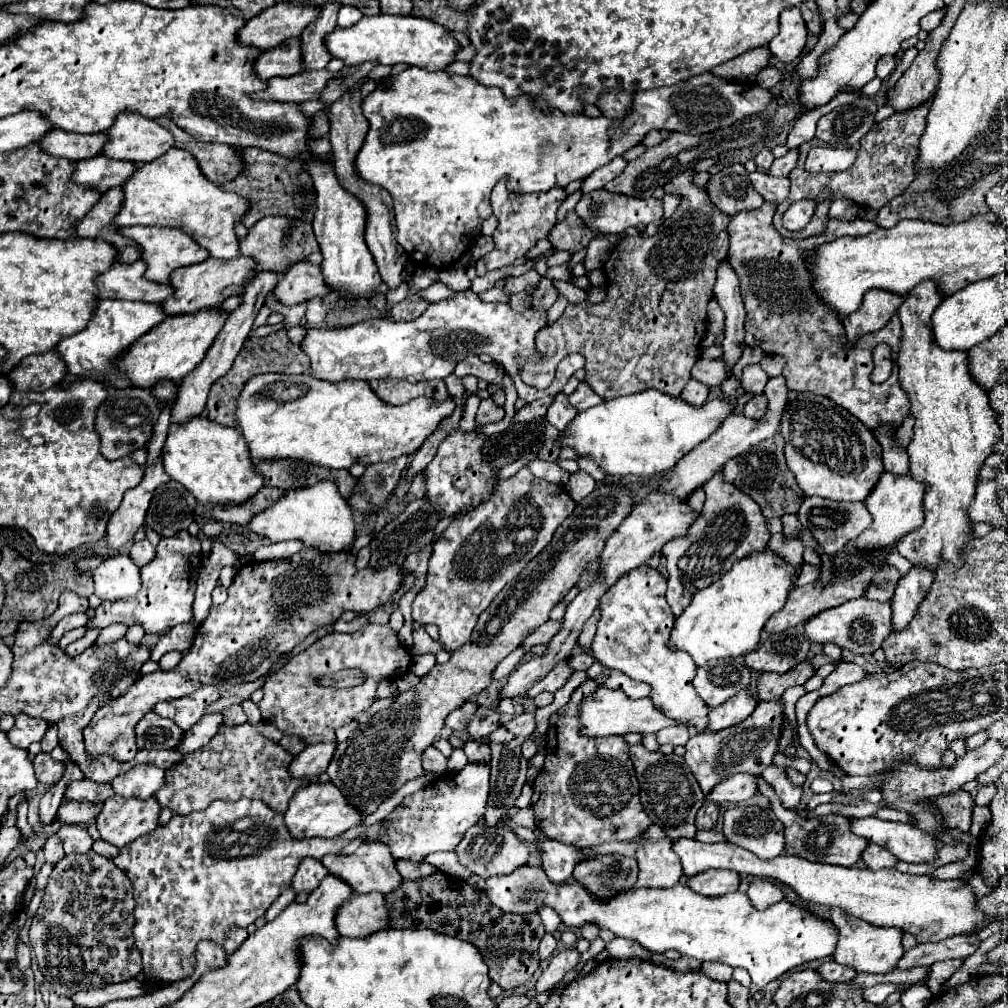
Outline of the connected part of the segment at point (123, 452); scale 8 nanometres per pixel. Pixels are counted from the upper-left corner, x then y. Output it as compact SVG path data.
M110 386L110 396L98 408L98 418L96 418L96 430L100 432L100 440L102 440L100 450L104 458L118 460L118 458L130 456L134 450L144 448L144 444L152 438L154 424L158 422L160 412L162 408L150 390L144 390L144 388L116 390Z

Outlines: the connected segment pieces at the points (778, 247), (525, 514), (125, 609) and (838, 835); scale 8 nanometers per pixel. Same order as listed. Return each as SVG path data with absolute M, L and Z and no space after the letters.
M754 172L750 176L756 176L754 188L766 198L766 202L758 210L736 214L736 218L732 218L728 224L728 262L740 278L740 294L746 306L744 344L758 346L770 356L786 358L786 368L782 374L786 378L788 390L828 396L850 414L854 414L870 430L876 430L876 426L888 426L892 430L900 428L902 422L910 416L910 406L908 396L898 382L898 366L894 364L894 370L886 382L870 382L870 354L874 346L888 344L892 350L892 360L898 358L902 330L900 318L894 316L884 328L864 334L854 344L850 344L846 340L840 316L812 290L812 274L804 262L820 244L832 242L842 236L864 236L878 228L876 222L860 218L852 222L830 218L826 230L820 236L810 236L800 242L786 240L774 228L772 216L776 212L774 204L780 204L788 196L788 178L776 178L764 172Z
M524 466L514 476L500 480L496 494L484 506L454 518L434 544L428 562L428 586L412 602L414 622L436 624L440 644L452 652L468 642L478 616L496 594L538 556L552 540L556 528L572 514L572 498L558 484L532 476Z
M182 530L176 534L176 538L162 538L156 548L156 558L140 568L142 576L142 588L136 596L116 602L102 602L96 608L94 620L88 624L106 628L114 622L124 622L128 626L142 624L146 634L158 634L168 632L176 624L184 624L192 620L192 604L194 604L194 592L196 592L196 578L202 566L200 558L200 540L196 536L190 536L188 530Z
M780 798L768 800L770 808L774 810L774 814L780 818L780 822L784 824L784 834L786 834L786 854L794 854L800 856L804 860L810 862L824 862L824 864L838 864L838 866L854 866L860 860L862 850L868 846L868 840L848 832L848 818L838 816L838 814L830 814L824 816L820 820L808 820L808 818L800 818L800 816L792 816L792 810L784 810Z

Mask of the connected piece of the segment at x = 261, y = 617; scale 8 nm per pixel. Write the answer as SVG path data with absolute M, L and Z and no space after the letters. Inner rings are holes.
M314 550L298 552L286 560L272 560L266 564L246 564L238 570L232 586L228 588L228 600L224 604L212 606L208 612L208 618L198 626L196 638L192 642L192 648L182 660L178 662L178 670L158 670L152 674L142 676L128 694L118 698L116 702L110 702L108 706L102 706L90 724L84 728L84 744L86 752L90 756L102 756L110 754L120 760L132 760L138 752L136 746L136 724L154 710L158 702L174 700L182 696L190 696L200 686L212 684L242 684L242 682L254 682L262 674L270 670L270 666L286 652L290 652L294 646L302 642L302 638L318 630L324 624L330 624L340 618L342 612L352 610L358 614L370 614L380 604L386 604L390 596L400 588L404 578L402 566L390 564L386 570L356 570L354 568L354 554L318 554Z

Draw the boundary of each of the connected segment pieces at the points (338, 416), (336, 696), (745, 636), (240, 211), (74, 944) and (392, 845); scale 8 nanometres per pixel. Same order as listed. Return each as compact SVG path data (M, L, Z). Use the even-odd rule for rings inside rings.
M260 374L246 382L238 398L236 420L248 442L254 462L264 458L300 458L328 468L350 468L356 462L368 466L374 462L388 462L404 454L414 454L438 428L438 424L454 412L454 408L456 402L452 398L436 402L434 398L420 396L408 404L392 406L382 402L364 380L342 380L334 384L328 380L318 380L310 374Z
M364 624L358 632L332 632L314 642L304 652L296 654L284 668L272 674L262 686L264 698L258 702L262 720L274 724L284 734L296 734L308 744L336 740L334 730L352 722L352 718L372 706L376 686L382 678L402 676L412 662L412 656L400 644L398 636L388 624ZM344 668L360 668L366 674L364 684L354 688L322 688L316 684L318 676L340 672Z
M770 550L750 554L736 562L718 582L712 582L692 596L690 606L680 614L680 618L676 618L670 630L668 648L690 654L696 666L704 666L716 658L740 656L756 650L762 626L788 598L792 574L794 568Z
M172 148L160 160L136 168L134 176L124 184L124 206L116 216L118 226L158 224L180 228L190 234L214 258L236 258L238 236L234 226L242 222L250 210L250 202L238 194L226 192L212 184L198 168L196 158L188 150Z
M88 854L64 856L46 884L46 894L30 924L30 946L38 958L40 972L46 984L62 998L68 998L86 988L102 988L116 982L126 982L142 972L140 952L132 946L132 884L122 870L112 866L112 860Z
M466 764L464 770L452 774L452 776L444 776L438 782L432 782L428 786L424 786L422 790L406 796L384 820L382 828L380 828L380 842L384 842L394 858L408 858L408 860L424 860L428 854L432 852L442 852L442 850L454 850L460 840L464 838L466 830L472 828L486 812L486 804L488 804L488 778L490 778L490 770L488 766L476 766L476 764Z

